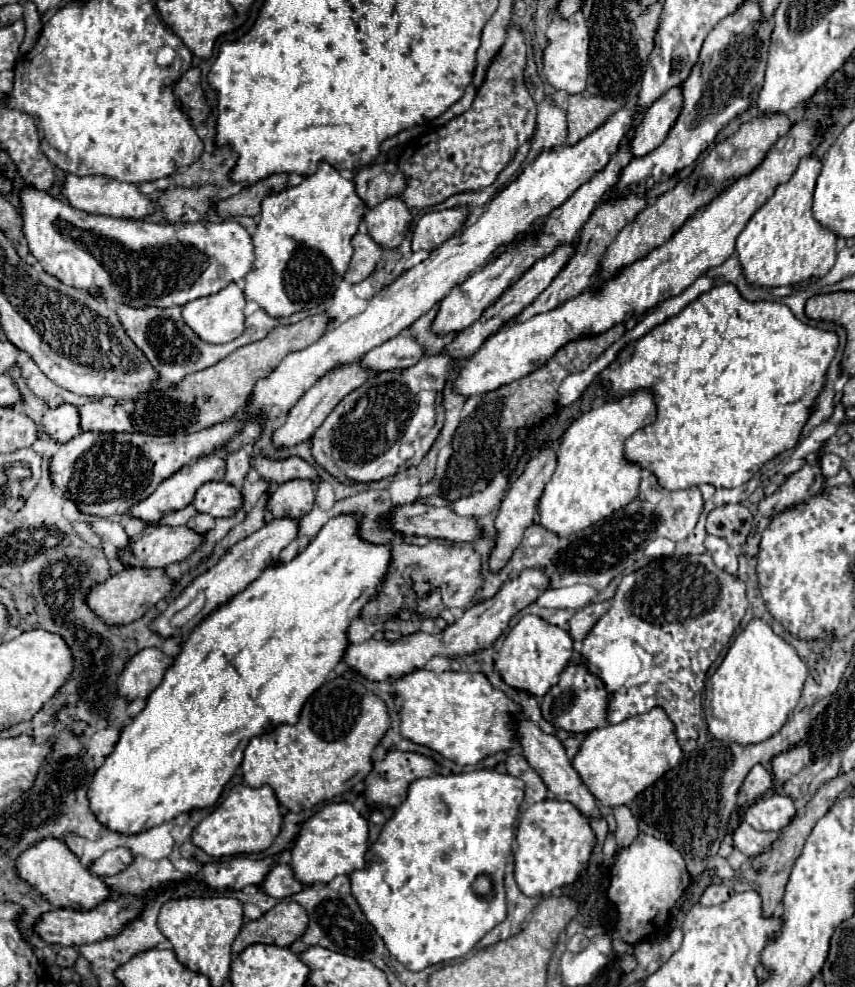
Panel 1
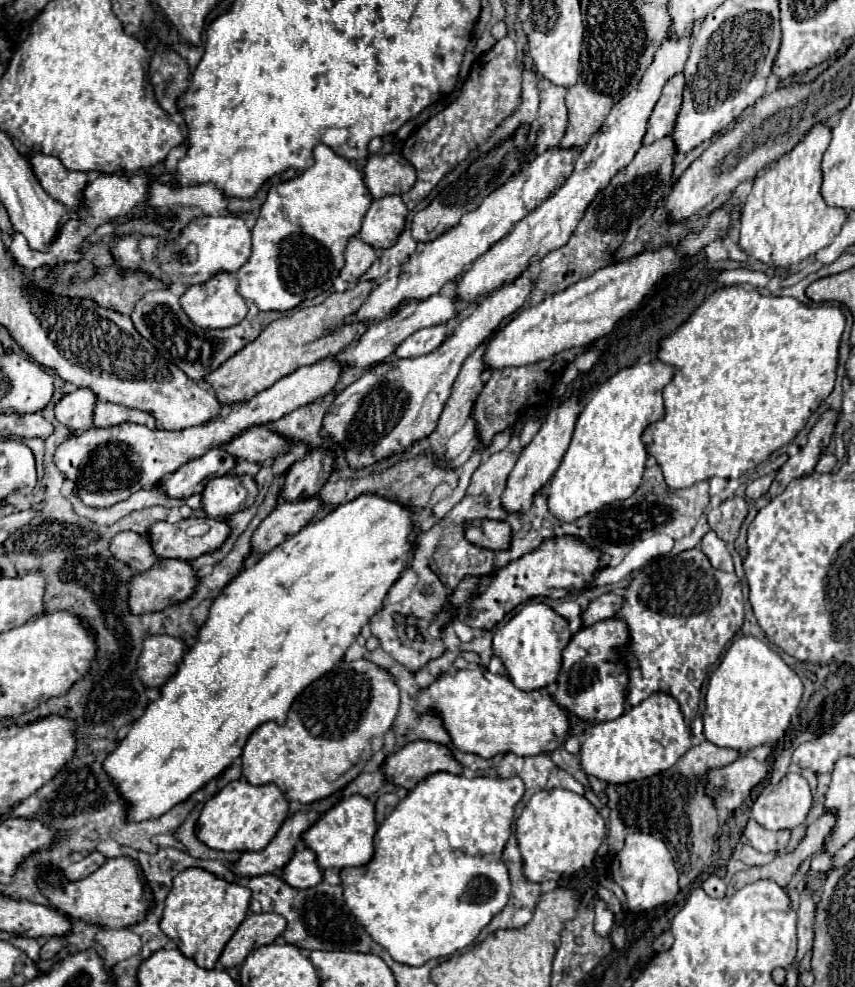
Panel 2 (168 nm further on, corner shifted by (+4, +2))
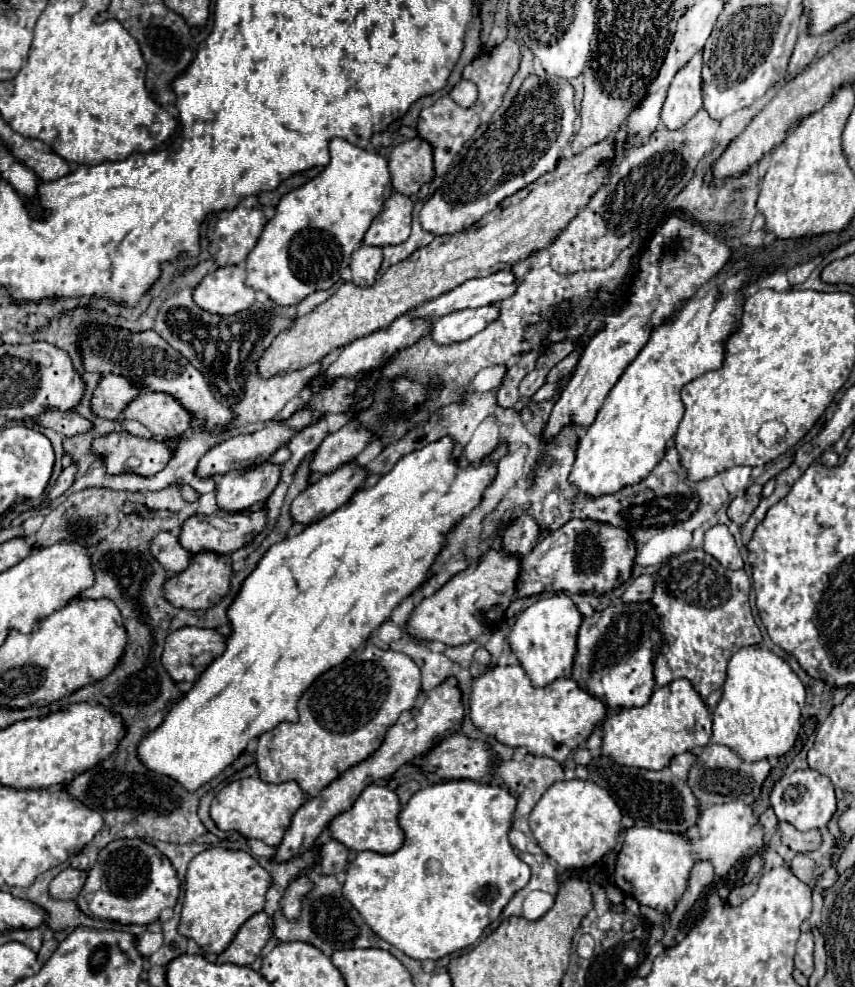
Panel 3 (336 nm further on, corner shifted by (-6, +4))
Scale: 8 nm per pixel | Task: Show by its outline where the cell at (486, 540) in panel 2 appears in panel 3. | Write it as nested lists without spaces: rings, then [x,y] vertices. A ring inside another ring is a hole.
[[[519,516],[505,532],[503,532],[503,550],[517,556],[527,556],[541,536],[541,526],[533,520],[533,516]]]

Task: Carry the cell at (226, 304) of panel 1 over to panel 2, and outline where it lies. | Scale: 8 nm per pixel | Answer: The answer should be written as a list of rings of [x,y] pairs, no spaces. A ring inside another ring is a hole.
[[[227,272],[213,276],[205,284],[197,284],[197,286],[189,288],[181,296],[181,308],[185,310],[185,314],[189,316],[189,320],[195,326],[207,328],[207,330],[223,330],[223,328],[237,326],[243,322],[243,318],[247,314],[247,302],[237,292],[237,276],[227,274]]]

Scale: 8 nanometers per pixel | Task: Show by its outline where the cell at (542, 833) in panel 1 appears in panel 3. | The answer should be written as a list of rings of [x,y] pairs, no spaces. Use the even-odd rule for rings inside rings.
[[[591,780],[555,782],[535,804],[529,818],[531,832],[541,850],[563,868],[583,868],[601,860],[615,848],[621,830],[621,808],[613,796]]]

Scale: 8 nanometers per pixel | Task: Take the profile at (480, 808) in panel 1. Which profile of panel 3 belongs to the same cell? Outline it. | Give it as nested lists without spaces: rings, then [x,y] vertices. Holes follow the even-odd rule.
[[[449,780],[421,788],[403,808],[407,810],[405,844],[393,854],[359,852],[347,868],[343,896],[359,910],[361,918],[379,938],[405,952],[409,958],[421,962],[439,960],[475,944],[531,876],[529,866],[515,854],[507,840],[513,826],[515,804],[517,798],[509,790],[471,780]]]

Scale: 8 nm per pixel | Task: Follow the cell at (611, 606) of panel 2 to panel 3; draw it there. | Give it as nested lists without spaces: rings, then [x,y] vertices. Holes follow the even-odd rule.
[[[643,574],[643,576],[635,578],[629,584],[629,588],[623,592],[621,600],[623,602],[643,602],[643,600],[649,600],[653,596],[653,588],[655,588],[655,576]]]

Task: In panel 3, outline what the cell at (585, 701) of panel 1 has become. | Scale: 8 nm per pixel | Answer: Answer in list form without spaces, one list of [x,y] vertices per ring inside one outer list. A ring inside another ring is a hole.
[[[649,600],[617,602],[589,618],[583,618],[573,664],[573,680],[611,708],[645,706],[655,690],[653,662],[661,646],[659,626],[661,618]]]

